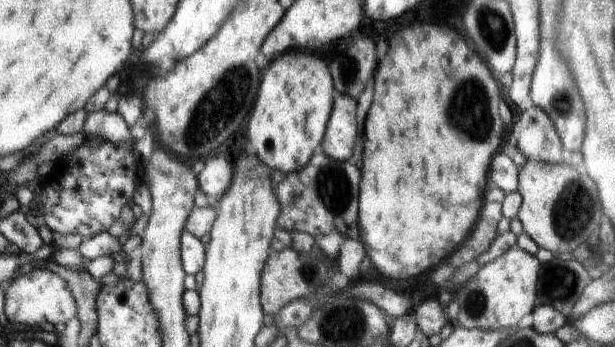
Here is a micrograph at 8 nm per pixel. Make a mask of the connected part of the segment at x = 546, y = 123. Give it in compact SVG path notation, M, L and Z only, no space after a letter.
M530 106L520 114L512 126L516 146L527 160L563 164L563 146L550 116L537 106Z

